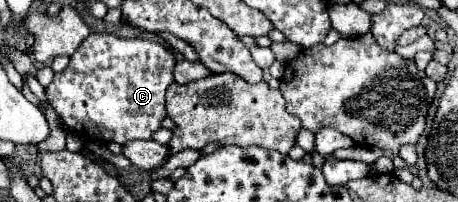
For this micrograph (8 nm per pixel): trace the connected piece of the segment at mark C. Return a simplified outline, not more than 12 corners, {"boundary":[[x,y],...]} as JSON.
{"boundary":[[89,34],[45,96],[85,142],[151,140],[173,52]]}

